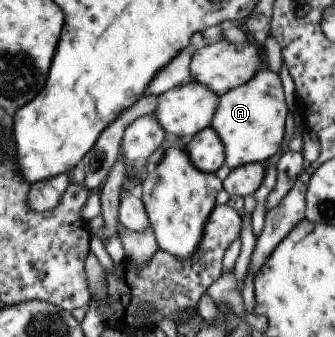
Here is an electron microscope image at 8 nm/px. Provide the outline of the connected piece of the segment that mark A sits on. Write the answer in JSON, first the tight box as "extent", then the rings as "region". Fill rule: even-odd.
{"extent":[210,65,291,170],"region":[[[266,65],[246,84],[220,95],[210,127],[224,144],[224,162],[228,168],[233,170],[250,163],[264,164],[272,158],[281,149],[288,112],[291,111],[286,104],[281,78]]]}

